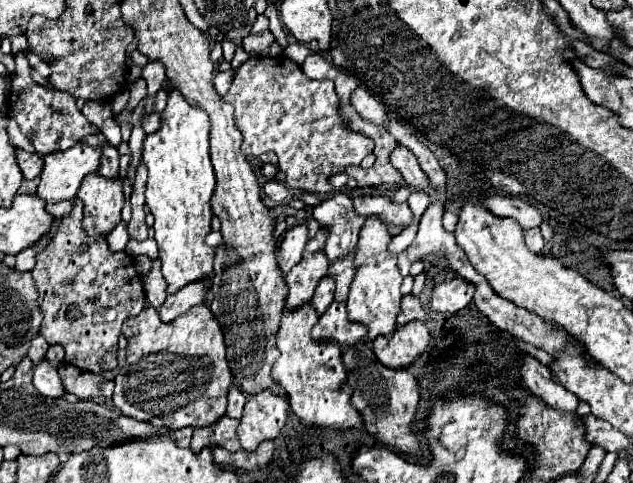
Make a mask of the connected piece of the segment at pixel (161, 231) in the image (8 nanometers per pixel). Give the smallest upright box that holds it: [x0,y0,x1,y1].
[144,90,216,294]

